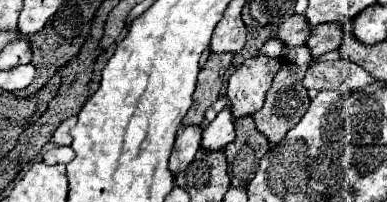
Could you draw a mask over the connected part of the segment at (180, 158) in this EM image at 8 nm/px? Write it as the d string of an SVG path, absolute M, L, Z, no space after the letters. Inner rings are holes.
M182 127L178 137L176 137L176 143L174 143L174 149L172 149L172 155L170 155L170 171L176 175L180 171L184 171L198 147L200 147L200 141L202 141L202 127Z

